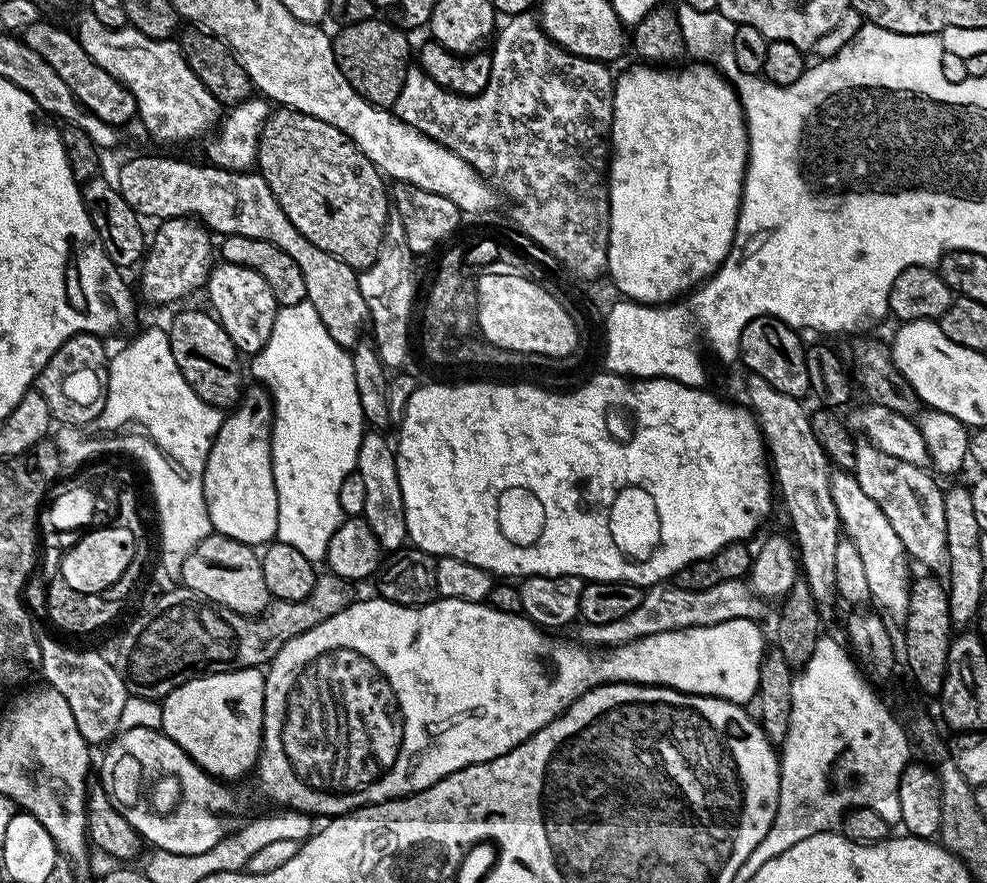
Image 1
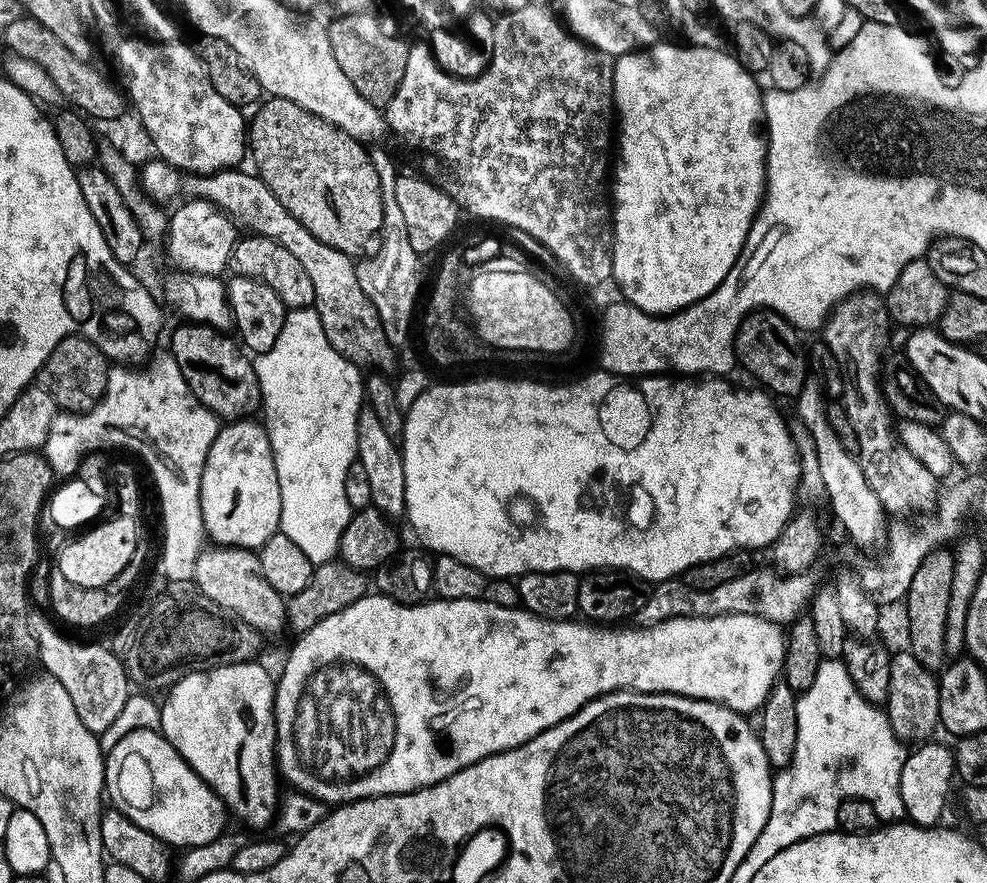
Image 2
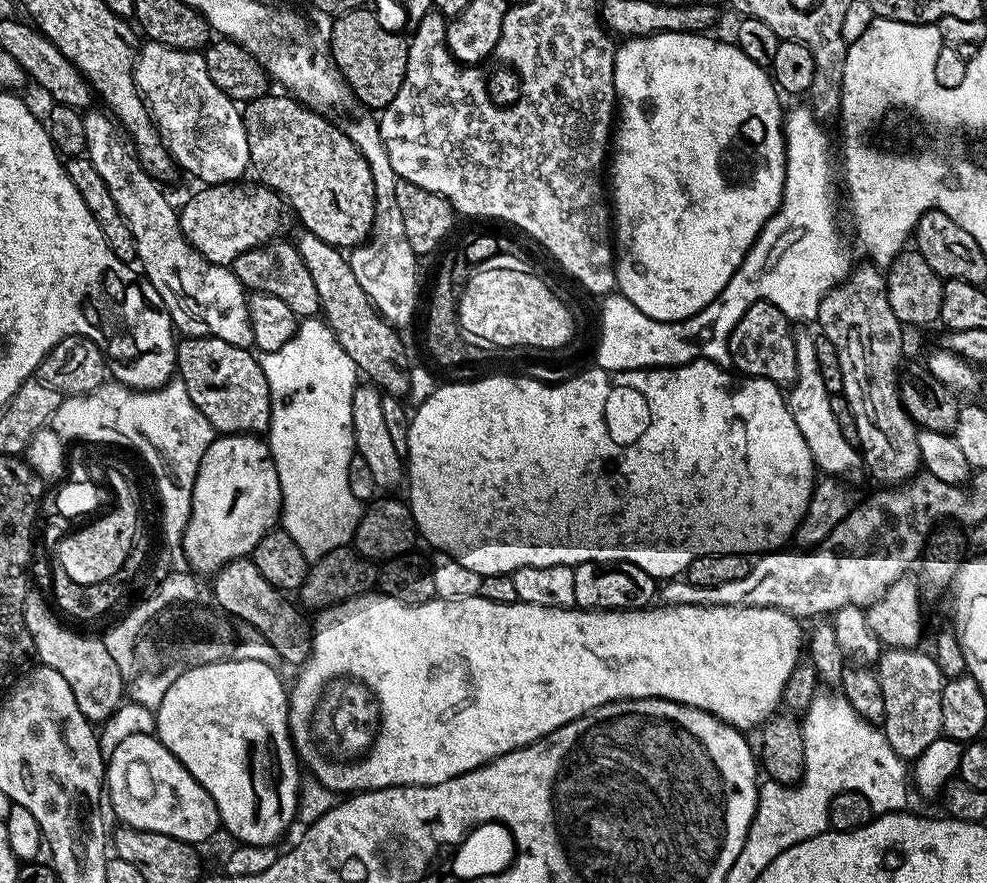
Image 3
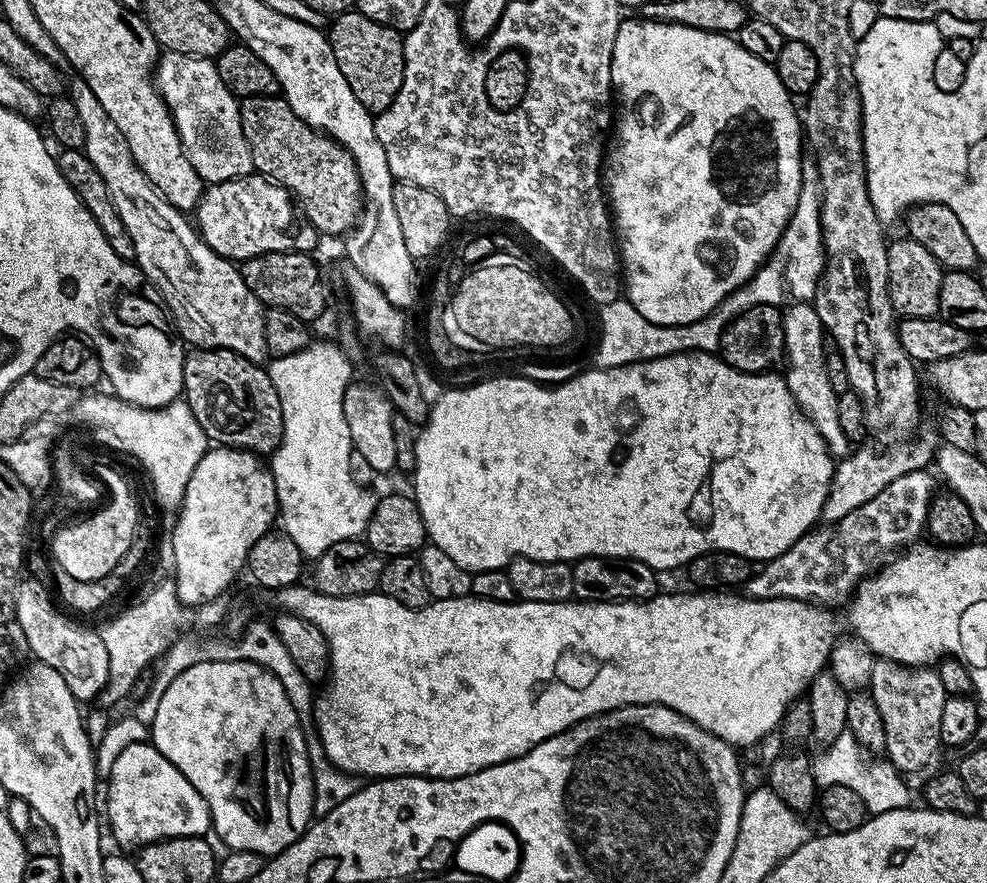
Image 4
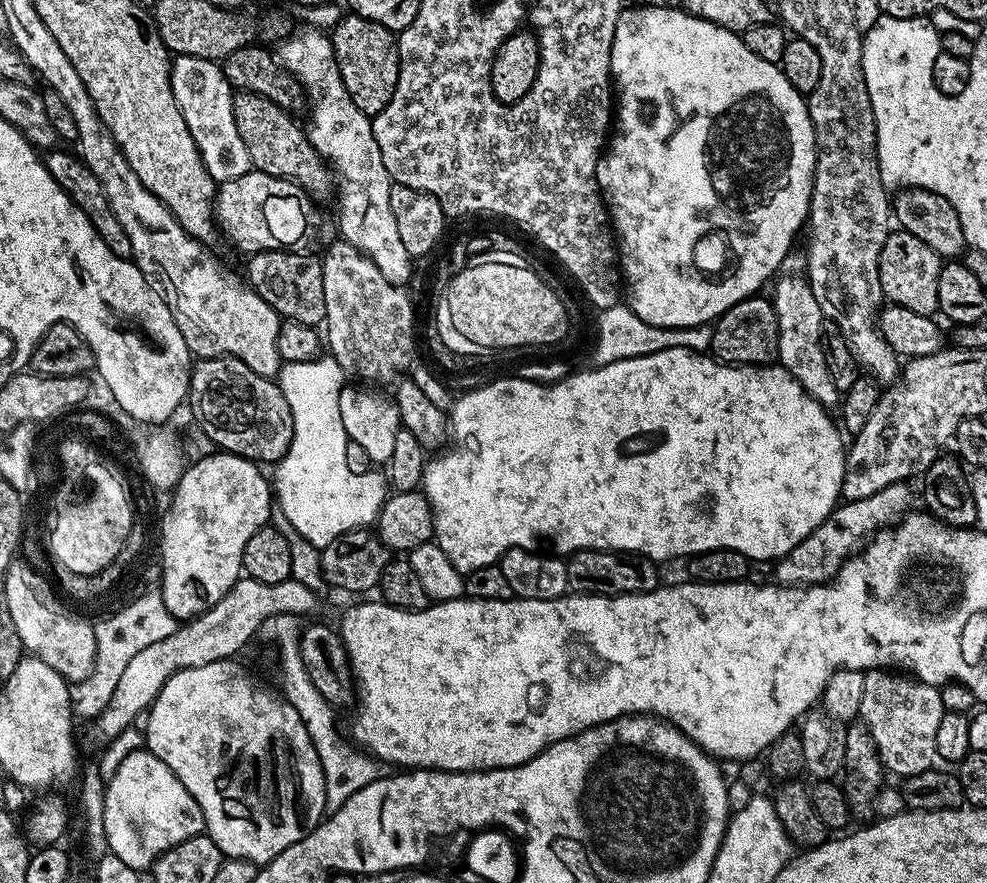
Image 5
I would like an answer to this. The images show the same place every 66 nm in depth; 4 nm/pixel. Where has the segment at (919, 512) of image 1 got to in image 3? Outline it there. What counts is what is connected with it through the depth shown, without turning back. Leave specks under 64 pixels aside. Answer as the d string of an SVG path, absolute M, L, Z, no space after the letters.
M865 262L861 268L860 265L853 267L841 284L824 295L816 320L824 331L821 332L823 339L834 342L834 350L838 350L844 383L842 394L850 406L850 414L854 414L854 426L858 426L858 448L862 453L863 467L866 472L868 468L869 474L881 480L884 486L895 486L911 480L922 468L918 429L900 401L900 359L904 356L905 329L898 318L894 318L894 310L890 310L885 273L871 262Z

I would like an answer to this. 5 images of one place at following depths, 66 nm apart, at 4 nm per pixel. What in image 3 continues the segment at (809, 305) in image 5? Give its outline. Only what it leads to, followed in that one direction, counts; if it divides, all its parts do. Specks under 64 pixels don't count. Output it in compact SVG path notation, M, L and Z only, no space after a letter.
M797 331L795 338L798 374L796 381L787 389L786 399L794 422L798 422L798 430L802 430L802 438L806 438L806 446L810 446L812 460L821 473L832 478L844 478L840 476L847 472L861 471L861 453L857 445L846 442L846 437L842 435L842 426L838 426L838 418L834 418L833 393L828 392L826 382L822 382L822 370L818 366L817 337L808 332Z

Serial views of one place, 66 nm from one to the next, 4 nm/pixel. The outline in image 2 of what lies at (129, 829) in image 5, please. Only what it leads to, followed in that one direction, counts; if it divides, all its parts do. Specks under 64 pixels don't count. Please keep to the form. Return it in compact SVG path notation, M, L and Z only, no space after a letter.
M151 728L126 734L118 746L107 749L104 786L111 807L173 849L197 848L225 831L226 809L220 795L183 760L166 737Z

